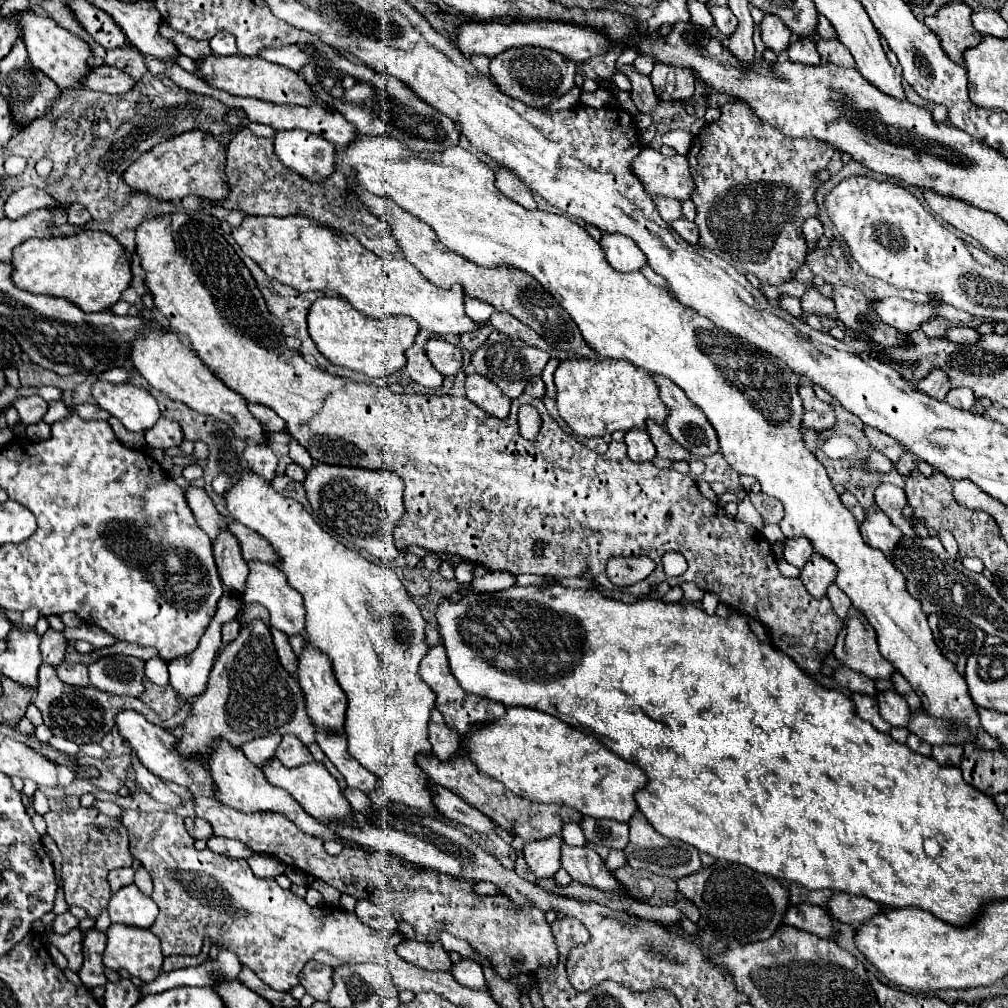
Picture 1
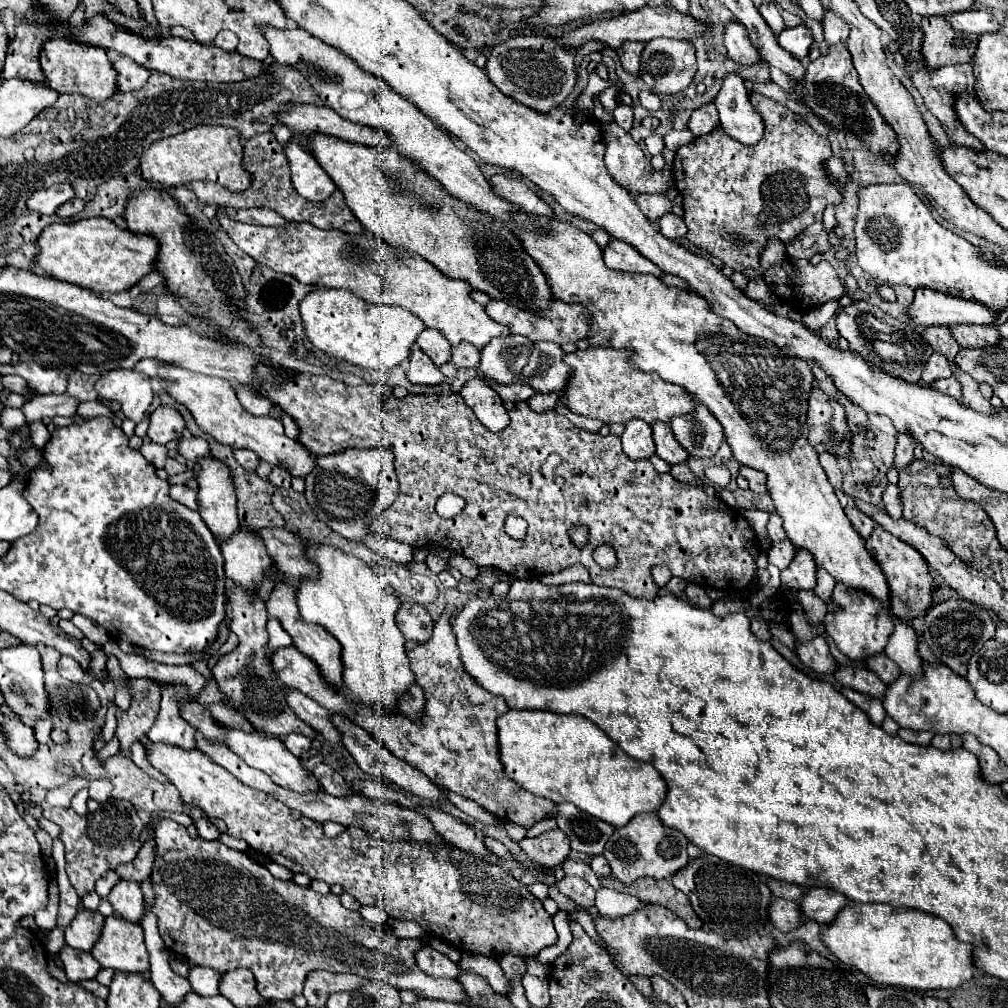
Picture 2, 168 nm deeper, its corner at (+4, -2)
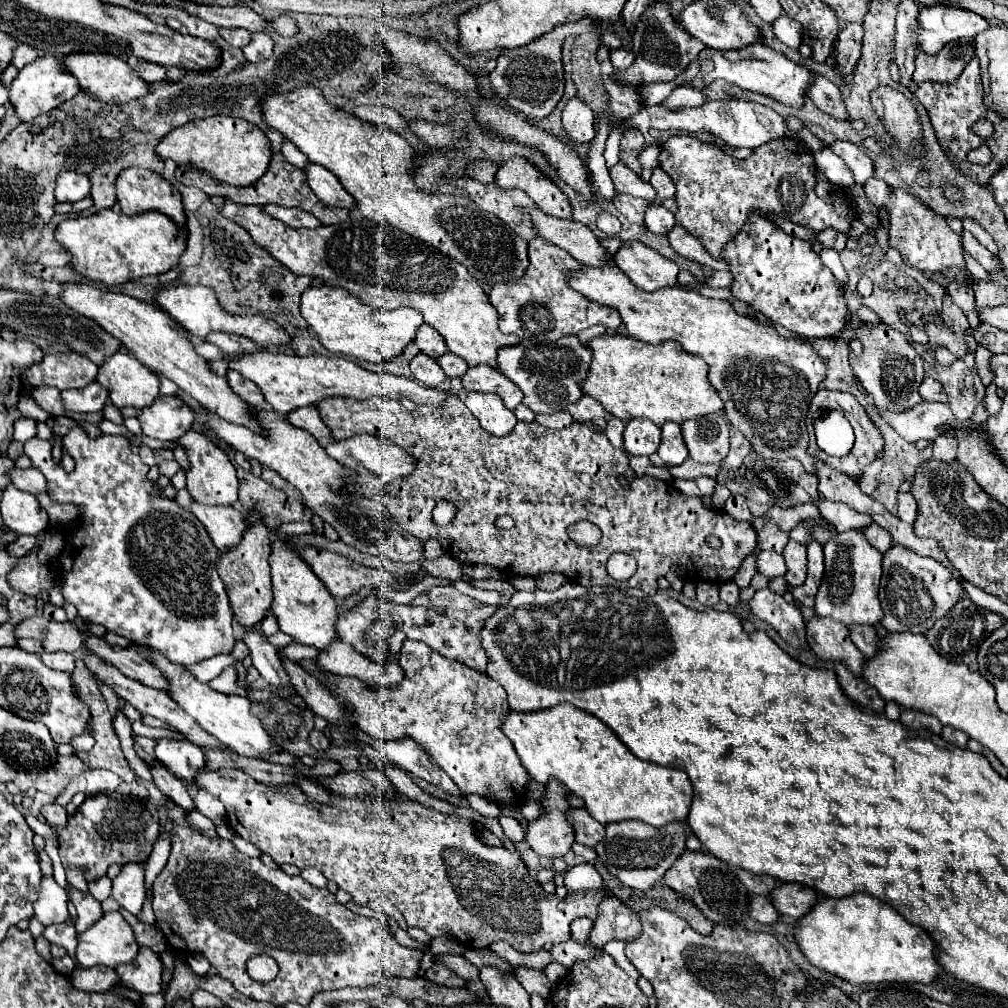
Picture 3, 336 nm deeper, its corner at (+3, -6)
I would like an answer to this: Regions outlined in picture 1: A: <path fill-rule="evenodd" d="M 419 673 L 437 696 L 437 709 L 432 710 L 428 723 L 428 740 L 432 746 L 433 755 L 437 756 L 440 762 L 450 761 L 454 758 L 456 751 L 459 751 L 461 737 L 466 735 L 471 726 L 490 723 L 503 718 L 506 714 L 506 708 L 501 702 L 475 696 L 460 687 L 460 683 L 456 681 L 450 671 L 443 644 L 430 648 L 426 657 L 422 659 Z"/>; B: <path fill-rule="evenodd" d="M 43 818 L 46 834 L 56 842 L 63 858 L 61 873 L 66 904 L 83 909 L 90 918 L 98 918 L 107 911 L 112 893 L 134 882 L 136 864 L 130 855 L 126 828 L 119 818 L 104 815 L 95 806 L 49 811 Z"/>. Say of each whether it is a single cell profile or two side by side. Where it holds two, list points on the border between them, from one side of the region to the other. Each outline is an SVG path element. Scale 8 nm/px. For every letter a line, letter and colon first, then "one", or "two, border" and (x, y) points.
A: two, border (437, 708), (443, 721), (460, 737)
B: two, border (134, 866), (117, 867), (107, 874), (106, 880), (112, 892)

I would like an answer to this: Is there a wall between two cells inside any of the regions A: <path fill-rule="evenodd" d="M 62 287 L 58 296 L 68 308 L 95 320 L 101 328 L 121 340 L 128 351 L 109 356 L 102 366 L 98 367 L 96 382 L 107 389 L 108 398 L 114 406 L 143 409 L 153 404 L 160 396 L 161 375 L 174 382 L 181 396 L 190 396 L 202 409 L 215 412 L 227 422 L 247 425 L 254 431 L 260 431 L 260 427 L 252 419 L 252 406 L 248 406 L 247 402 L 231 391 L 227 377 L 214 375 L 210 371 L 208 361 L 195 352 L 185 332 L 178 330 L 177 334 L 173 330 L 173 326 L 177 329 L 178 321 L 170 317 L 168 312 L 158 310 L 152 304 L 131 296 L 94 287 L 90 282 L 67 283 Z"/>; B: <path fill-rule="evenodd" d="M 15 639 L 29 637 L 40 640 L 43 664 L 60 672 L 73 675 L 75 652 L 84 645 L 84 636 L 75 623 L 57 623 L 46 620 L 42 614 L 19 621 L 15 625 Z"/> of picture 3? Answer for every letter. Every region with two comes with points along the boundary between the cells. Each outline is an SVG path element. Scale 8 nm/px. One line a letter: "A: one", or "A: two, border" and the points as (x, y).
A: two, border (127, 352), (143, 363), (159, 375)
B: two, border (41, 653), (56, 651), (74, 653)

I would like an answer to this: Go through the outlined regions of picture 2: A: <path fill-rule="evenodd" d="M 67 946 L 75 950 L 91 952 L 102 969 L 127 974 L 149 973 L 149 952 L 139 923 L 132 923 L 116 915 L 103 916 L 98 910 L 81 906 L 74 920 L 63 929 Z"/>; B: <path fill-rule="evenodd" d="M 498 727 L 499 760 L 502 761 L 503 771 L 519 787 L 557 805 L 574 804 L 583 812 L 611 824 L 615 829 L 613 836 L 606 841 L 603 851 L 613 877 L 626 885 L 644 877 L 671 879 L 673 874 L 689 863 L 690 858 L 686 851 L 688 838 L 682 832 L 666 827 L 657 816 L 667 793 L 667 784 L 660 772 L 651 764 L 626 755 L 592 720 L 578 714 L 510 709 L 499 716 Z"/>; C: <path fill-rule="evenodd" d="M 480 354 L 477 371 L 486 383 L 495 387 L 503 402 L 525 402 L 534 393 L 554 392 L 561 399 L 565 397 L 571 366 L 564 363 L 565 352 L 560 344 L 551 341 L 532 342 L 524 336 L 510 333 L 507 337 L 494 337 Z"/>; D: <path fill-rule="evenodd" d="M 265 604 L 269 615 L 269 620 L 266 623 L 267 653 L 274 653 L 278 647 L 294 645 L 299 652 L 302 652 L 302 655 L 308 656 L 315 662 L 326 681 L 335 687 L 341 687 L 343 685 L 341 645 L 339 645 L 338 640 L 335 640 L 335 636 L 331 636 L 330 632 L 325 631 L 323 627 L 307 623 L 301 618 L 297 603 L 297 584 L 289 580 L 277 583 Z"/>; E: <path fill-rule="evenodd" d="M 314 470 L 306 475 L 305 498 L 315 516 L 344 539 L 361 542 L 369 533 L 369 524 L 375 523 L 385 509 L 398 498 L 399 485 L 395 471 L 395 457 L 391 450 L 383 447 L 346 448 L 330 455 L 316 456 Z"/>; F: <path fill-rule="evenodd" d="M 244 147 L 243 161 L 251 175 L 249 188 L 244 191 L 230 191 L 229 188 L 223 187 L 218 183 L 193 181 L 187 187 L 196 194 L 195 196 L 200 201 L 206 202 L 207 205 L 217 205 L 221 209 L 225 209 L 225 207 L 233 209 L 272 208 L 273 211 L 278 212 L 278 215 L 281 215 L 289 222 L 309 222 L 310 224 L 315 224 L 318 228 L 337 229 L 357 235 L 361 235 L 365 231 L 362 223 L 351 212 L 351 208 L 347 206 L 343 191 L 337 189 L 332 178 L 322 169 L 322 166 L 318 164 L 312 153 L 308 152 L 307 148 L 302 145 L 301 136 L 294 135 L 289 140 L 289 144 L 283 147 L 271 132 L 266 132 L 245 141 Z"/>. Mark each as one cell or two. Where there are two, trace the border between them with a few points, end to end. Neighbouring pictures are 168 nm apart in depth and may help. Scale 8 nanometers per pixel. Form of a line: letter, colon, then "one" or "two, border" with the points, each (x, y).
A: two, border (105, 918), (101, 931), (91, 947), (91, 951)
B: two, border (656, 813), (638, 813), (624, 825), (614, 828)
C: two, border (485, 379), (490, 378), (500, 383), (526, 383), (535, 392)
D: two, border (269, 617), (273, 616), (278, 620), (281, 627), (291, 637), (293, 644)
E: one
F: two, border (284, 147), (291, 183), (299, 195), (311, 201), (322, 201), (336, 188)

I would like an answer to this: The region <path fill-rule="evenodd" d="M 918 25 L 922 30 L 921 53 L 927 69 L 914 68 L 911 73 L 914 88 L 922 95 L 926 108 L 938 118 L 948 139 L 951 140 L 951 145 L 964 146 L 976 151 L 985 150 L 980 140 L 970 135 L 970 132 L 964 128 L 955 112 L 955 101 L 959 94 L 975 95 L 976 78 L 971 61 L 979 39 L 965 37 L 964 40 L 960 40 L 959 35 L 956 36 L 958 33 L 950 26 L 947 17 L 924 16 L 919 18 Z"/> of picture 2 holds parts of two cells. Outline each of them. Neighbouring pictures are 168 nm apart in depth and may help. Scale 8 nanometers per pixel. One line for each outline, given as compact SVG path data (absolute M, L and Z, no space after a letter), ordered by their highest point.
M924 16L919 18L918 25L923 35L921 53L926 67L971 63L979 39L960 40L947 17Z
M971 63L942 66L935 69L930 67L927 69L914 68L911 77L914 88L920 92L924 99L924 105L938 118L944 132L948 135L948 139L951 140L951 145L964 146L976 151L985 150L985 146L981 144L980 140L977 140L976 136L970 135L970 132L964 128L955 112L955 101L959 94L975 95L976 78Z

